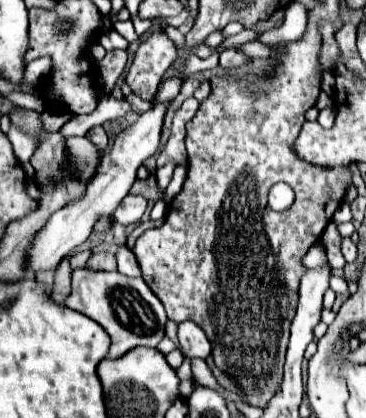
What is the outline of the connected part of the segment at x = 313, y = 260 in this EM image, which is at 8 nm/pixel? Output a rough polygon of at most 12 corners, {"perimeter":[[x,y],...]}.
{"perimeter":[[312,245],[302,257],[304,267],[318,267],[324,261],[320,245]]}

